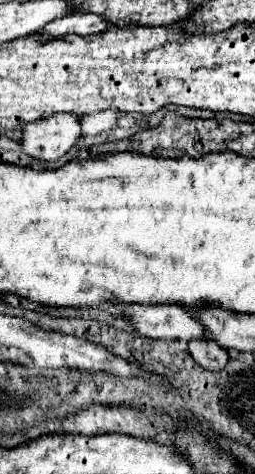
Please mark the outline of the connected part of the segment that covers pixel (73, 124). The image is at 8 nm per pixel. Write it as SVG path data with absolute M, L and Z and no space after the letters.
M62 113L30 123L26 127L26 137L20 141L24 153L44 161L60 159L82 137L80 119L80 115Z

